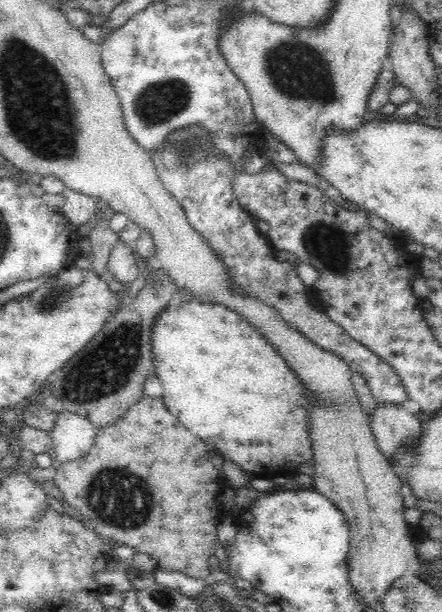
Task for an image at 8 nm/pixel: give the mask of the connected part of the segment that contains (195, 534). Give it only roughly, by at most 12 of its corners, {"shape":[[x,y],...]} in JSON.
{"shape":[[143,398],[54,485],[103,539],[211,574],[210,447]]}

